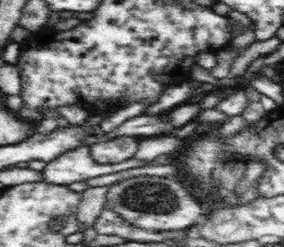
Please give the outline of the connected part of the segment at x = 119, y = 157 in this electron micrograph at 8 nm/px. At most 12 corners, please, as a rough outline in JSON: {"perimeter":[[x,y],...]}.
{"perimeter":[[123,135],[91,146],[99,164],[133,159],[137,138]]}

